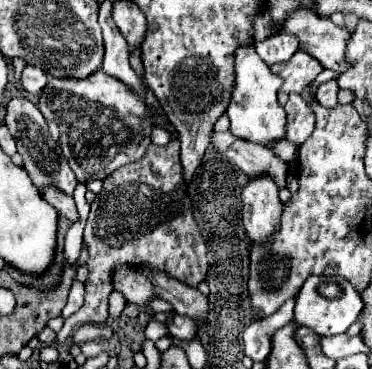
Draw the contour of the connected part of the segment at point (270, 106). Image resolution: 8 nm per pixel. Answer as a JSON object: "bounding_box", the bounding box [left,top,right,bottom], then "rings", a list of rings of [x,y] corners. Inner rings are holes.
{"bounding_box":[228,45,286,145],"rings":[[[242,45],[234,53],[234,89],[228,105],[230,117],[230,133],[260,145],[268,145],[274,139],[284,139],[286,113],[276,101],[276,93],[282,85],[280,77],[276,77],[264,61],[260,61],[254,45]]]}

